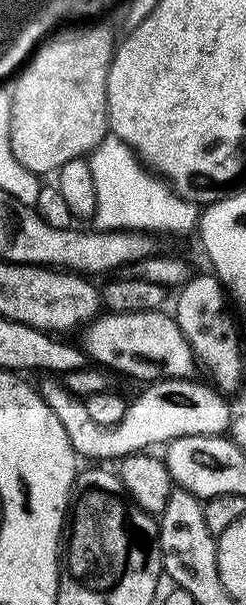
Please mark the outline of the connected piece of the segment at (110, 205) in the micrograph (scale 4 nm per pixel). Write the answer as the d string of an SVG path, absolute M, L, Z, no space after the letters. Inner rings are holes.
M114 134L104 136L101 143L89 153L93 170L93 186L97 186L97 206L94 221L104 231L187 232L196 227L200 209L190 200L181 198L175 189L148 168L128 144Z

